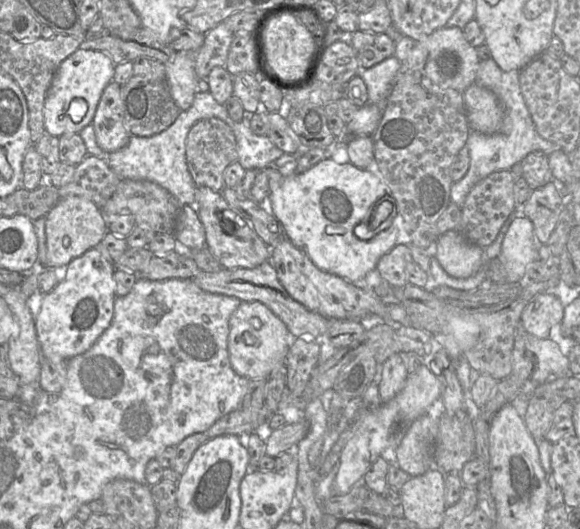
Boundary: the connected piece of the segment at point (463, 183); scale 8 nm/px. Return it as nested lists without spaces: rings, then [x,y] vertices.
[[[490,58],[479,61],[475,83],[491,90],[501,102],[505,115],[500,131],[494,134],[482,134],[470,130],[466,141],[469,151],[470,165],[465,176],[452,182],[450,189],[450,201],[461,208],[472,187],[489,174],[502,170],[509,170],[513,165],[521,161],[533,151],[541,151],[547,156],[560,147],[542,138],[535,129],[531,115],[525,104],[519,84],[519,71],[502,71],[495,61]]]

